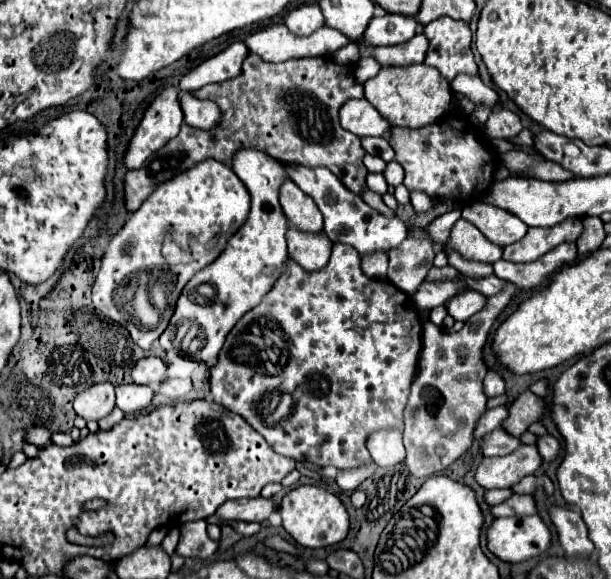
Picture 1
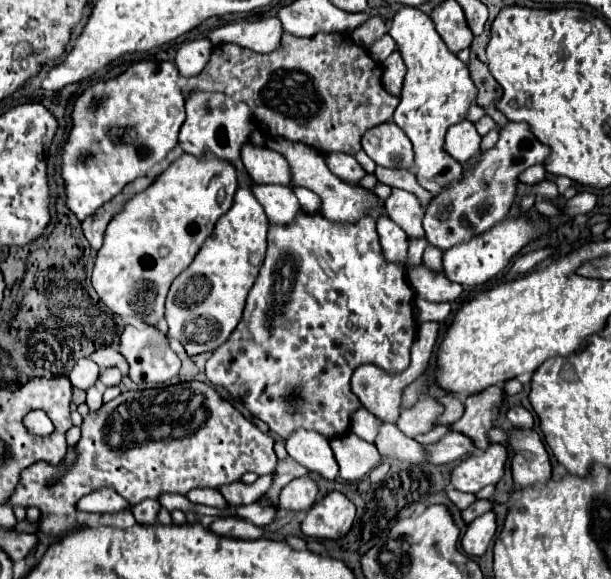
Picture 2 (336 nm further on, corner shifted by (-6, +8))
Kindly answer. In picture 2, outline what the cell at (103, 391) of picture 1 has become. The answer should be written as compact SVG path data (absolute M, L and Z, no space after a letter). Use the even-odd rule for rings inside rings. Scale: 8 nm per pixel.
M80 358L68 378L70 378L72 386L88 390L90 386L94 386L98 382L98 376L100 376L100 366L90 358Z

